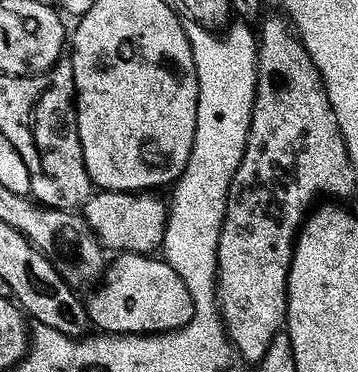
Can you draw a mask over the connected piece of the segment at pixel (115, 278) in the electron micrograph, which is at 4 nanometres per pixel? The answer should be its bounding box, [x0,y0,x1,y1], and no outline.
[86,252,196,336]

